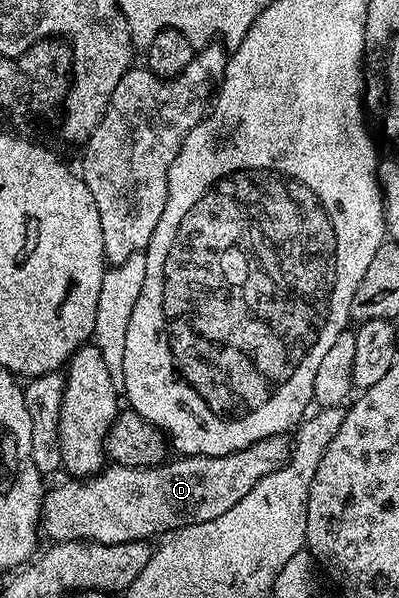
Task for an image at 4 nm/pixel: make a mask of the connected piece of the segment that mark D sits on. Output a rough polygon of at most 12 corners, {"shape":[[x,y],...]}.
{"shape":[[292,439],[157,467],[45,492],[47,540],[153,535],[228,513]]}

